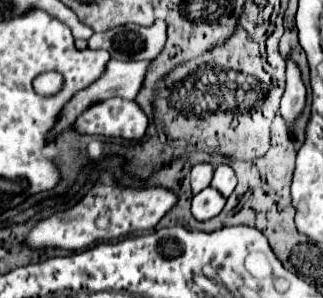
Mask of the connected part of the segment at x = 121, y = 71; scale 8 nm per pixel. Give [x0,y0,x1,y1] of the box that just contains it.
[51,59,149,139]

